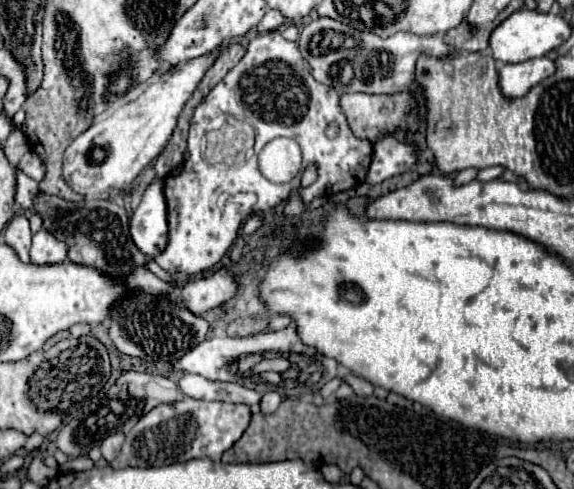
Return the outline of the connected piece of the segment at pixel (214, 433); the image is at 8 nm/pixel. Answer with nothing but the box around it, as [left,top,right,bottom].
[111,397,251,467]

